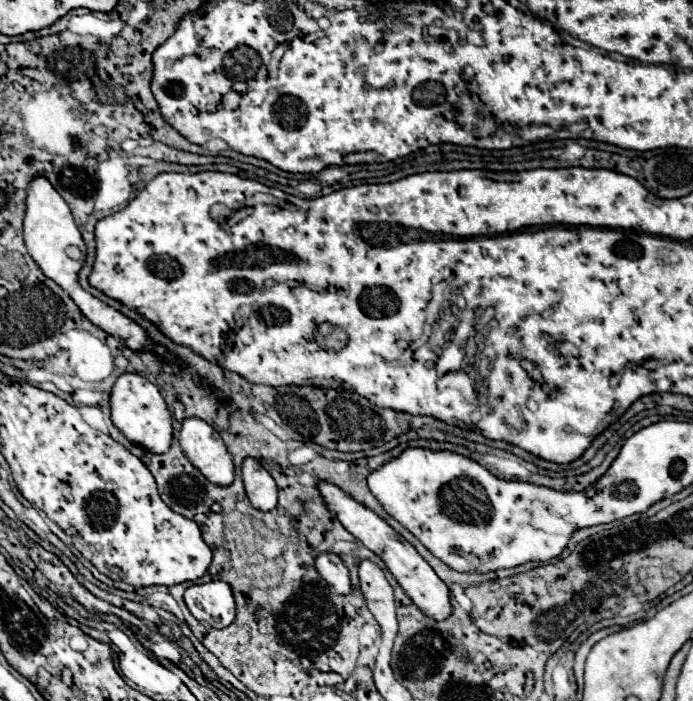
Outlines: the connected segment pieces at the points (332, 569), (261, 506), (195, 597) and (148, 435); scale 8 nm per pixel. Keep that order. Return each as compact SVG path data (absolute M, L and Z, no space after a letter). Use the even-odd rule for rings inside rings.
M334 552L320 554L316 558L316 570L338 594L350 594L352 592L348 568L344 566L344 562L338 554L334 554Z
M246 458L242 464L242 478L246 494L254 508L268 512L276 506L278 488L272 476L264 470L264 466L256 458Z
M222 580L186 588L184 602L194 618L206 620L212 628L226 628L236 616L232 588Z
M128 372L122 374L112 388L110 400L112 400L112 422L130 442L154 454L168 452L172 442L172 416L162 394L148 378L144 378L142 374L128 374Z

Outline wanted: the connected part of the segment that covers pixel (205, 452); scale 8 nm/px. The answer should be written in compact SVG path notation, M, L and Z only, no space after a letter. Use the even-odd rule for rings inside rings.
M186 418L180 430L180 446L186 458L214 484L228 486L234 480L234 462L220 432L200 418Z

